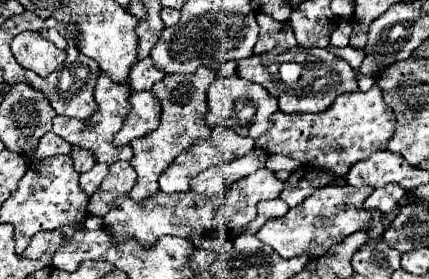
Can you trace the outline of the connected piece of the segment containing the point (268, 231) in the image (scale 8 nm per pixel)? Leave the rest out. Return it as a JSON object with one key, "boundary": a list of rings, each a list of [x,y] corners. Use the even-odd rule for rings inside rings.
{"boundary":[[[331,182],[323,188],[317,188],[309,198],[305,198],[299,206],[291,208],[281,218],[271,218],[267,224],[261,226],[257,232],[257,238],[265,244],[269,244],[281,258],[295,258],[309,254],[309,260],[319,260],[329,252],[331,246],[343,242],[349,234],[357,232],[359,228],[367,228],[367,242],[373,246],[385,232],[383,226],[383,214],[375,210],[365,210],[363,202],[373,192],[373,188],[361,186],[349,186],[349,184],[337,184]]]}

